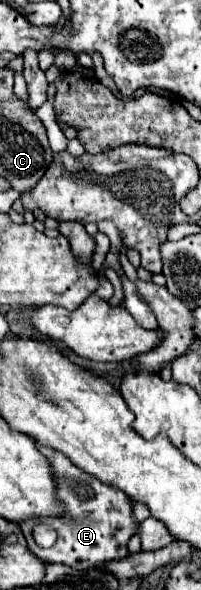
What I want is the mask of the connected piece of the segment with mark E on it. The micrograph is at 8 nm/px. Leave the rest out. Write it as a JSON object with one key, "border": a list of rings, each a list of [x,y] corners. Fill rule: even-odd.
{"border":[[[39,445],[39,451],[51,461],[55,479],[57,479],[57,495],[65,503],[65,515],[59,519],[53,517],[39,517],[39,519],[27,519],[21,523],[23,535],[27,539],[27,545],[35,557],[39,557],[43,563],[63,563],[73,569],[91,569],[91,567],[103,567],[111,561],[119,561],[127,555],[127,543],[131,533],[137,533],[137,523],[131,515],[131,499],[125,497],[119,489],[105,485],[97,481],[95,477],[83,473],[67,457],[63,457],[59,451],[47,449]],[[35,521],[47,523],[57,531],[57,541],[49,549],[41,549],[33,541],[33,527]]]}

